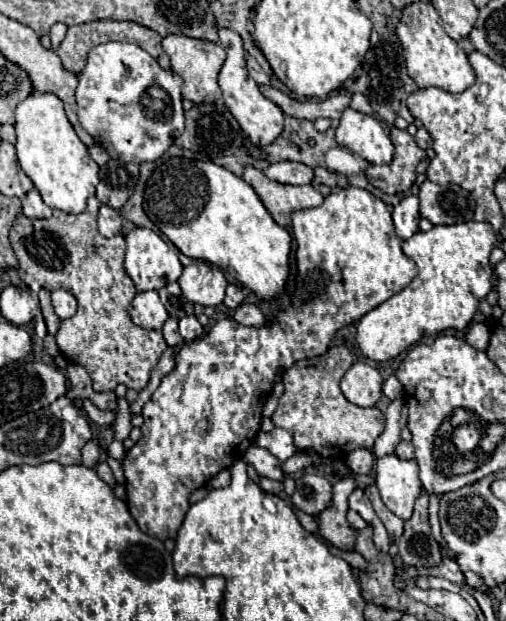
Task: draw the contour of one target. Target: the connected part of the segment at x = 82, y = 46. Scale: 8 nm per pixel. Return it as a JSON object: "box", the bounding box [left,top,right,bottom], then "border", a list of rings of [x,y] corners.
{"box":[57,21,169,73],"border":[[[91,21],[91,23],[81,23],[81,25],[73,25],[67,29],[65,39],[61,41],[57,53],[65,53],[65,57],[69,57],[69,71],[71,73],[79,73],[85,67],[85,57],[89,53],[89,49],[93,49],[95,45],[101,43],[109,43],[109,41],[121,41],[121,43],[135,43],[141,49],[145,49],[149,55],[153,55],[163,69],[169,69],[169,57],[165,55],[161,41],[163,37],[159,33],[155,33],[153,29],[147,29],[143,25],[137,25],[133,21]]]}

